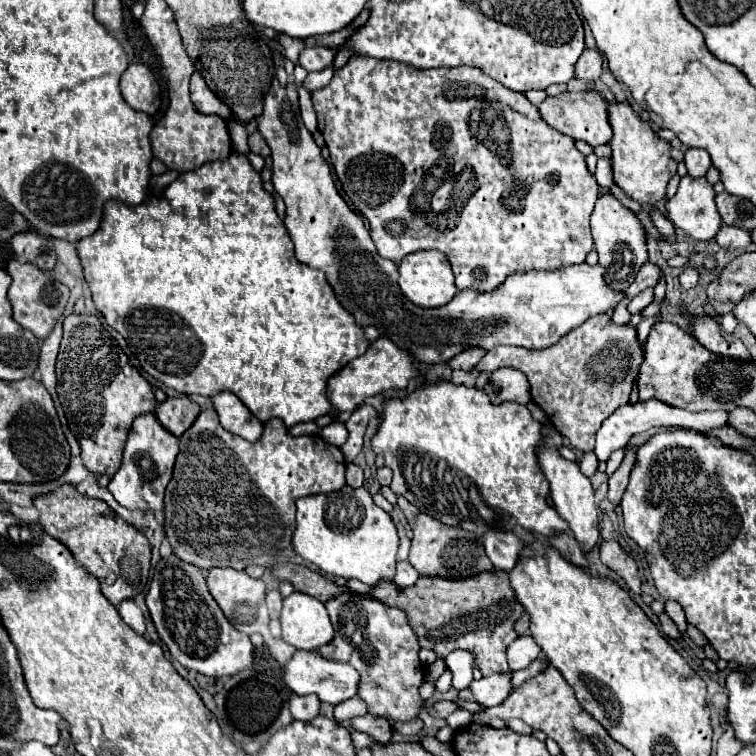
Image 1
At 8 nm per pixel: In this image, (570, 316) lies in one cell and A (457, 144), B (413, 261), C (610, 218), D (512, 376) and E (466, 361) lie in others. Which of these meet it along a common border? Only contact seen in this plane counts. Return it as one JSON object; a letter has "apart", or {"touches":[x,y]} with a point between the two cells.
{"A":{"touches":[365,224]},"B":{"touches":[411,300]},"C":{"touches":[607,282]},"D":"apart","E":{"touches":[465,349]}}

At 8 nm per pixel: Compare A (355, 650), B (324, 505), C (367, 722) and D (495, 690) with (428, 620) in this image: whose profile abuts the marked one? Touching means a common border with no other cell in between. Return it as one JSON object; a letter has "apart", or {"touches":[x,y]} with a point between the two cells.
{"A":{"touches":[401,610]},"B":{"touches":[383,580]},"C":"apart","D":{"touches":[496,674]}}

